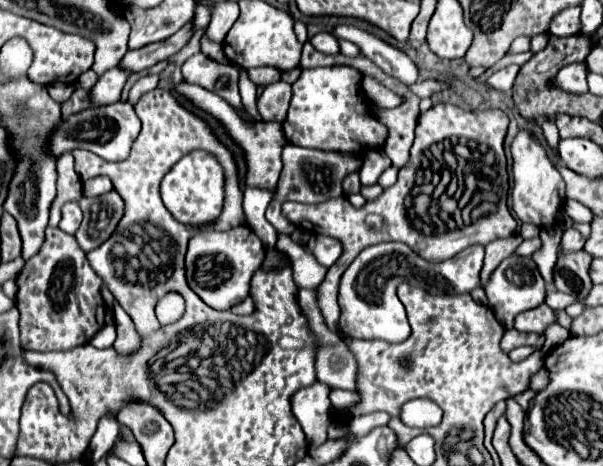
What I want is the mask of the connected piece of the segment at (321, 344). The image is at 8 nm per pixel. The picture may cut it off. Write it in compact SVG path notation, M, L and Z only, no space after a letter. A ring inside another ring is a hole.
M298 288L298 303L303 316L309 320L309 328L311 332L315 334L315 340L317 340L317 352L315 352L315 372L317 372L317 380L327 384L327 386L333 386L333 388L345 388L345 390L355 390L355 376L357 374L357 362L353 358L353 354L349 352L349 348L345 346L343 338L335 332L331 332L327 326L325 326L325 320L319 312L319 306L317 306L316 299L317 288Z

